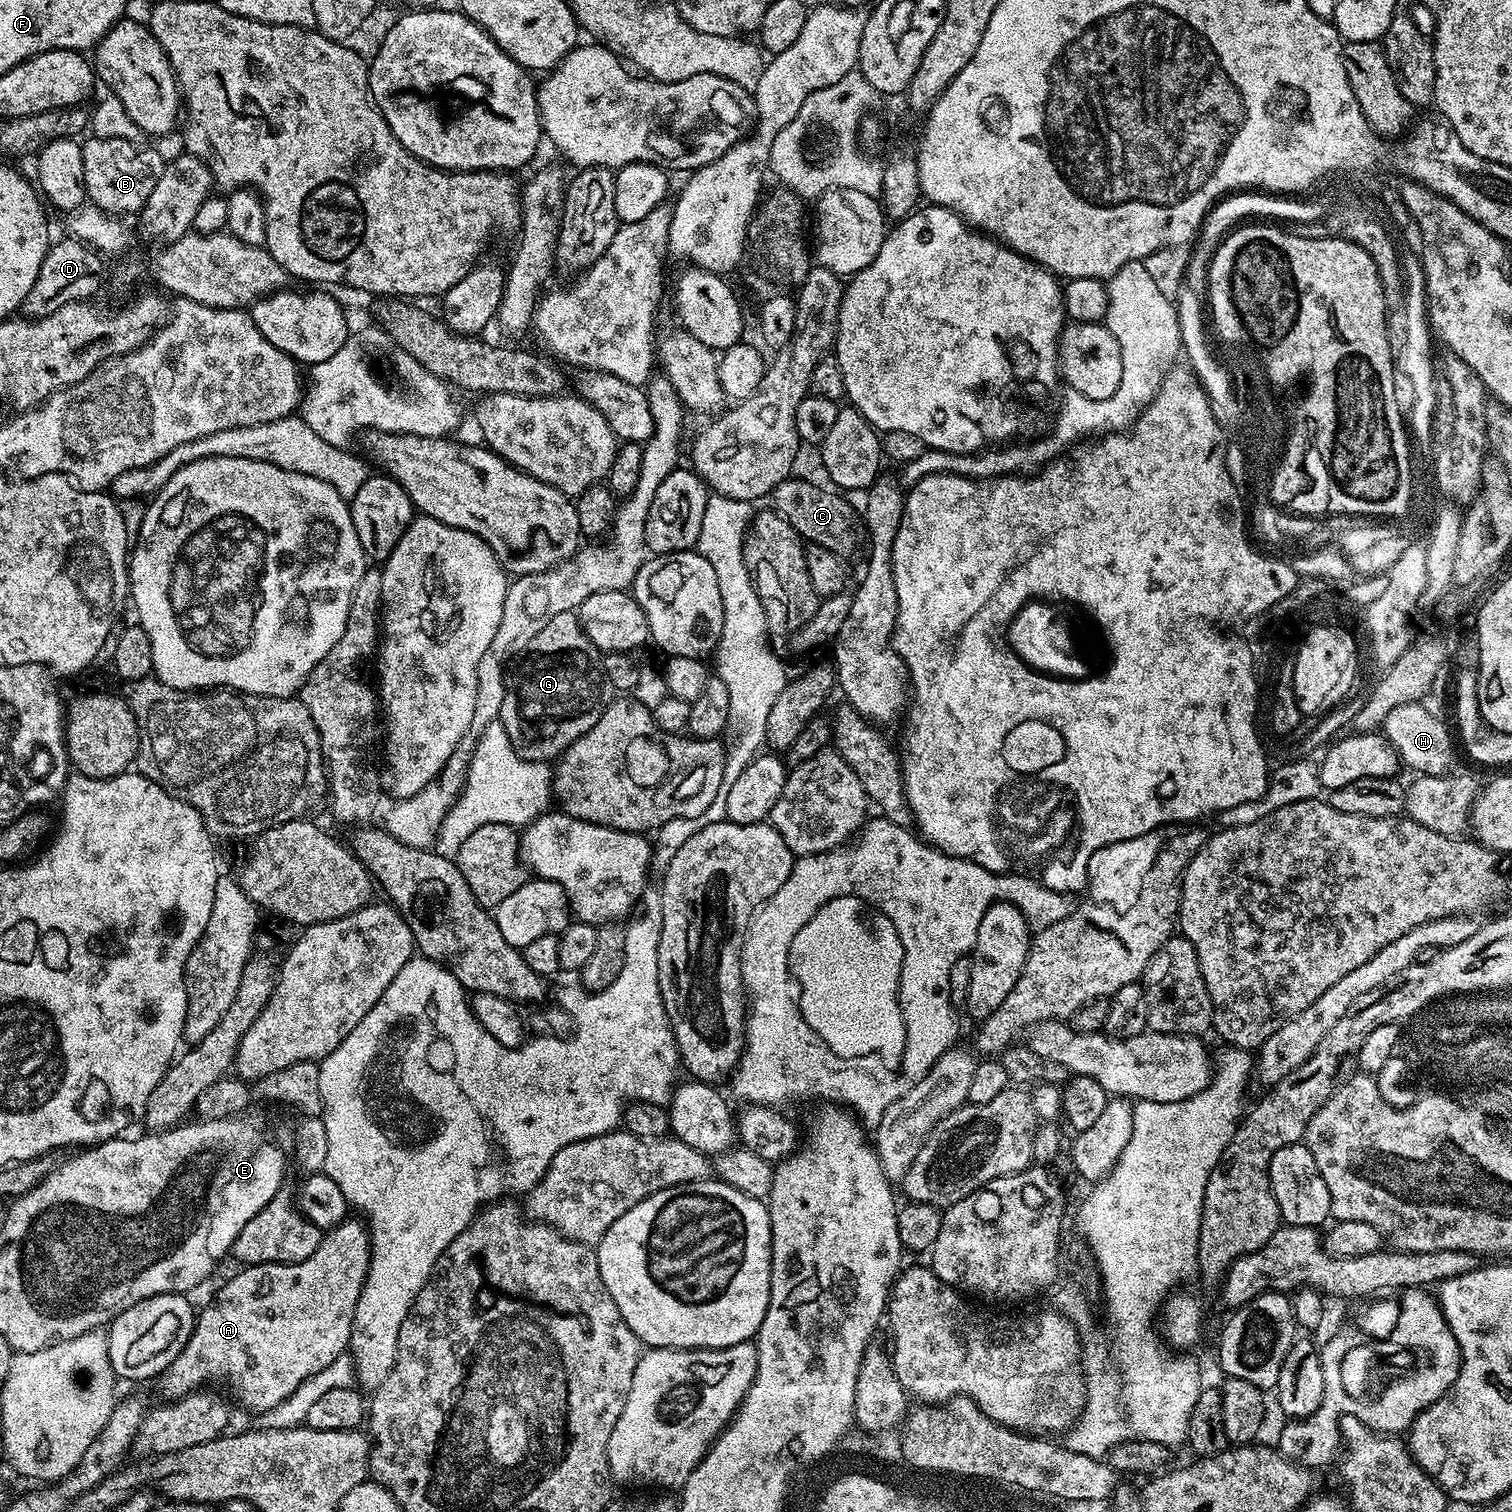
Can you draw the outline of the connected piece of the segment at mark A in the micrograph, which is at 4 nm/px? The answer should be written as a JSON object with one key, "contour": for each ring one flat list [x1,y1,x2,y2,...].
{"contour":[[349,1218,342,1221,338,1227,327,1229,320,1237,318,1250,314,1250,314,1254,310,1254,310,1258,299,1260,296,1264,249,1264,241,1267,239,1269,241,1272,234,1273,217,1290,216,1297,204,1309,199,1309,196,1324,192,1328,192,1333,186,1342,186,1346,182,1346,178,1358,174,1358,174,1362,170,1362,168,1369,159,1377,160,1392,164,1395,164,1398,174,1401,180,1396,203,1389,205,1386,216,1386,212,1384,216,1384,221,1380,240,1399,242,1407,249,1408,250,1411,257,1412,257,1414,263,1414,288,1398,302,1381,308,1379,309,1376,318,1374,326,1366,330,1366,330,1362,334,1362,339,1356,345,1355,349,1351,348,1343,352,1337,352,1323,354,1322,354,1310,358,1302,358,1294,368,1278,368,1263,372,1257,368,1229,359,1219,357,1220]]}

